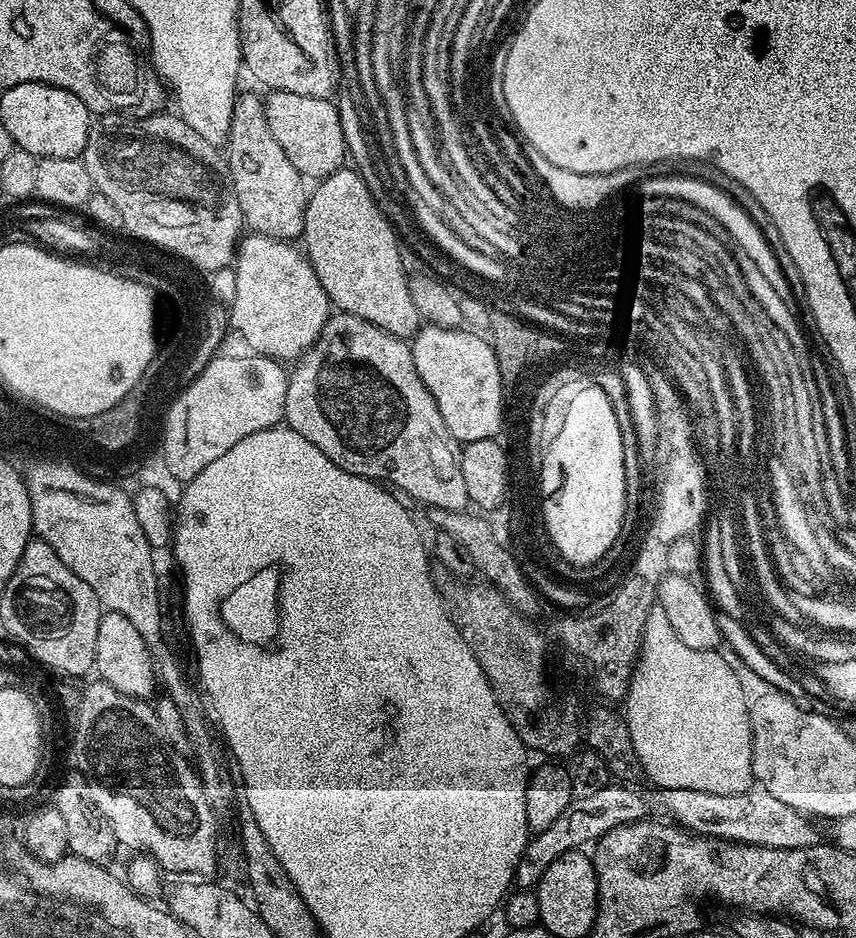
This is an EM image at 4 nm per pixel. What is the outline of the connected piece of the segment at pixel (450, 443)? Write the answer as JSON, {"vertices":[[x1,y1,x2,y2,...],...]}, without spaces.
{"vertices":[[337,311,335,314,329,315,318,338,304,351,303,356,295,361,293,368,296,369,291,369,288,372,288,385,286,386,284,420,287,427,302,434,302,438,306,438,306,442,314,442,314,446,318,446,318,450,322,450,322,454,326,458,330,458,330,462,334,462,334,466,338,466,340,471,347,472,349,477,361,480,373,482,385,480,386,483,393,484,394,487,401,488,404,492,409,492,414,499,421,500,422,503,429,504,432,508,441,508,442,511,449,512,449,514,463,512,468,508,467,484,463,481,462,466,460,465,461,445,450,434,450,430,446,430,446,422,442,422,442,414,414,366,412,350,407,339,384,332,378,326,349,312]]}

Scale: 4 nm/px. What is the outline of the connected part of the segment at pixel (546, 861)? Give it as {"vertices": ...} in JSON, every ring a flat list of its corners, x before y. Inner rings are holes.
{"vertices":[[609,784,587,798,574,798,568,804,566,810,558,816,557,821,553,825,548,826,542,832,535,833,529,839,527,846,524,848,524,855,516,867,515,883,521,889,531,889,535,887,542,874,545,873,546,867,550,866,555,858,561,857,564,853,579,851,581,848,595,843,610,830,620,825,635,823,638,820,656,816,658,812,670,814,673,817,670,818,679,827,695,835,710,836,712,839,730,840,732,843,762,845,772,849,802,849,811,848,821,843,822,840,822,836,820,836,817,828,813,825,815,823,805,813,786,805,770,794,769,791,761,788,752,788,747,793,738,795,714,795,706,791,686,790,685,788,650,788,650,791,641,793,626,784]]}

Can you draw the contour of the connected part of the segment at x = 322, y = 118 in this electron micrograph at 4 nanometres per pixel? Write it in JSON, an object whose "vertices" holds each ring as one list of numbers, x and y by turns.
{"vertices":[[289,92,267,93,264,100,266,122,270,122,270,134,278,138,278,146,286,150,286,158,294,162,300,175,305,178,323,178,337,172,346,160,346,149,339,110,332,100,306,98,306,94]]}

